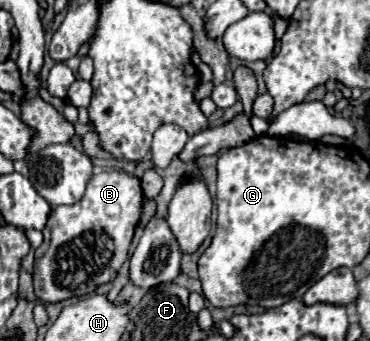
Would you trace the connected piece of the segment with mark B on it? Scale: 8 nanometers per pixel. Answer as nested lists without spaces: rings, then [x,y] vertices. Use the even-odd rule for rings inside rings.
[[[104,171],[90,179],[86,195],[82,201],[68,207],[52,207],[48,215],[48,223],[44,227],[44,243],[36,249],[34,261],[34,293],[42,303],[58,303],[70,297],[82,297],[94,293],[100,285],[114,281],[118,269],[128,257],[128,247],[134,237],[134,229],[140,221],[142,213],[142,187],[140,179],[132,177],[124,171]]]

